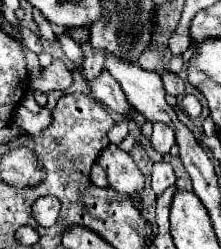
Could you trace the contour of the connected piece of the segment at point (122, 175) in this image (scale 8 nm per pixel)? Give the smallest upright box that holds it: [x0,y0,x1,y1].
[98,144,144,194]

